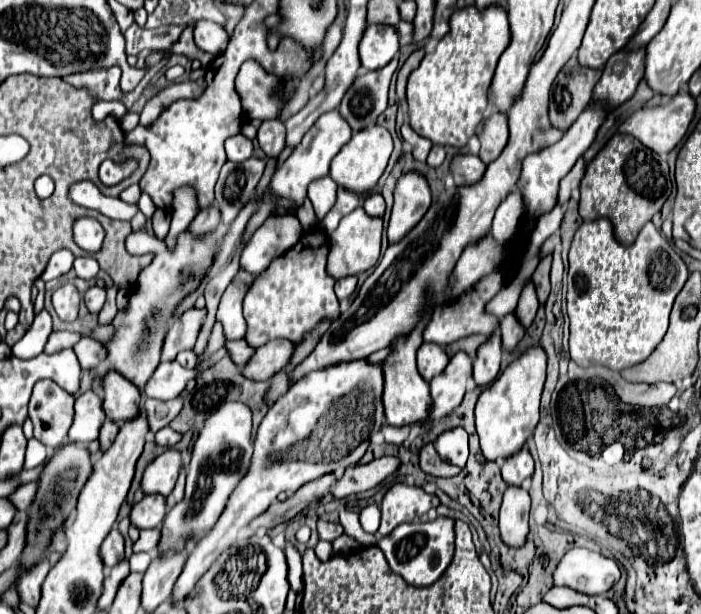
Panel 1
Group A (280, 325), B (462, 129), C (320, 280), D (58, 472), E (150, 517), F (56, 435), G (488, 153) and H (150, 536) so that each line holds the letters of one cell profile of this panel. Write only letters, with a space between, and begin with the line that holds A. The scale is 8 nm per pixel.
A C
B
D
E
F
G
H

